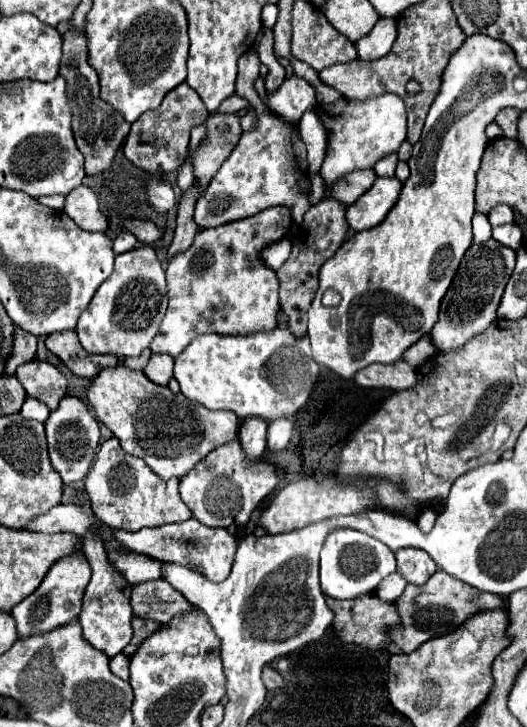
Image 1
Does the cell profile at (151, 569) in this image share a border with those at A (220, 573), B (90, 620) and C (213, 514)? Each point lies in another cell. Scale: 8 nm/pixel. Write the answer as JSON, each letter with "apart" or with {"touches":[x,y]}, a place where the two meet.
{"A":{"touches":[145,554]},"B":{"touches":[117,570]},"C":"apart"}

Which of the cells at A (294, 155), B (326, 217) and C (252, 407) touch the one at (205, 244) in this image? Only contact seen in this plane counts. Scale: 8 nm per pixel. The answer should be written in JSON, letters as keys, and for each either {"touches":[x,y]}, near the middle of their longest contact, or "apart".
{"A":{"touches":[268,208]},"B":{"touches":[278,290]},"C":{"touches":[225,334]}}

